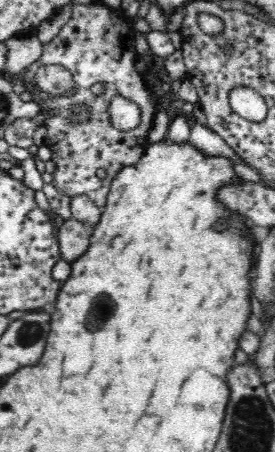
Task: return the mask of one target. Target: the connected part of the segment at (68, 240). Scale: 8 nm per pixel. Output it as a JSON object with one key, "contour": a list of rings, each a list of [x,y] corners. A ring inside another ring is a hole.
{"contour":[[[73,217],[70,220],[65,220],[58,227],[56,235],[61,257],[69,263],[75,261],[75,258],[87,249],[89,236],[82,221]]]}

